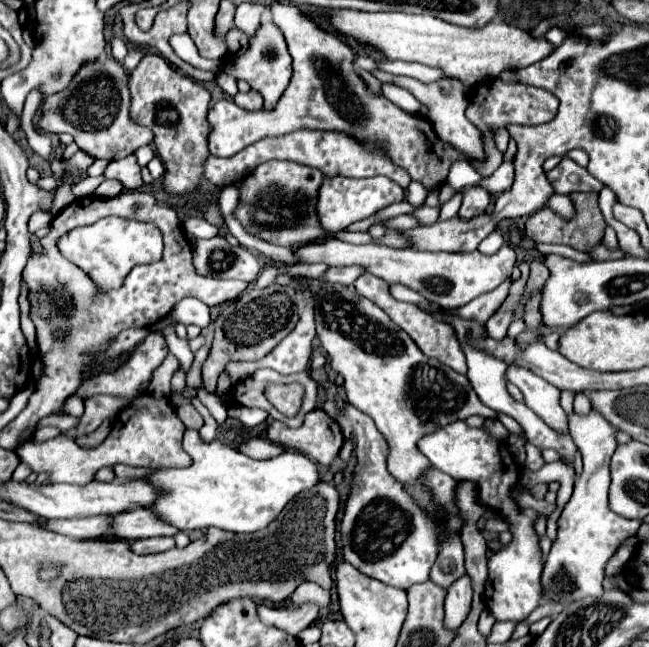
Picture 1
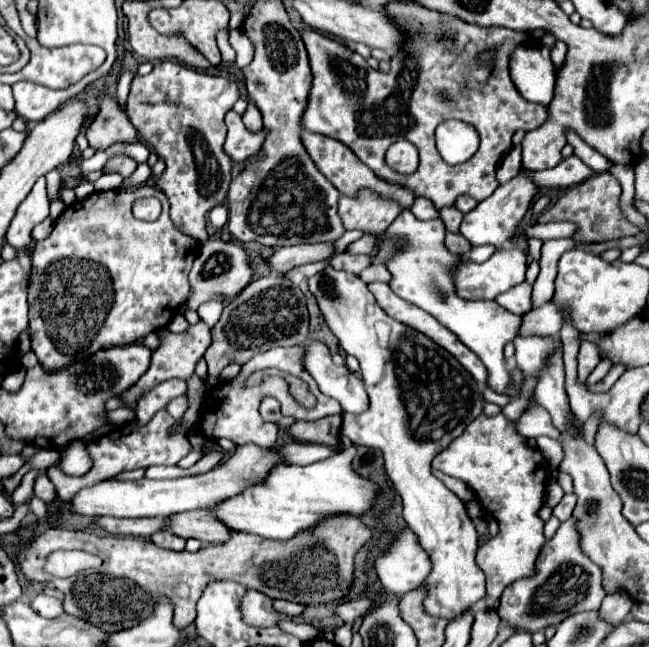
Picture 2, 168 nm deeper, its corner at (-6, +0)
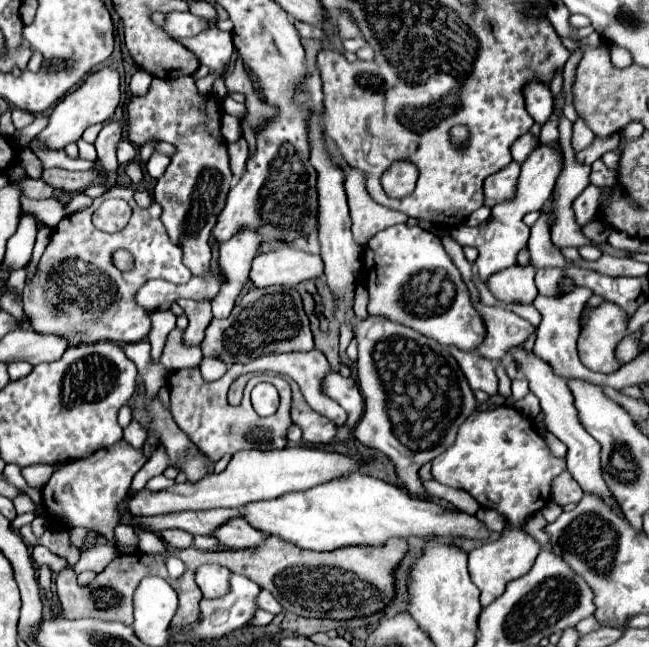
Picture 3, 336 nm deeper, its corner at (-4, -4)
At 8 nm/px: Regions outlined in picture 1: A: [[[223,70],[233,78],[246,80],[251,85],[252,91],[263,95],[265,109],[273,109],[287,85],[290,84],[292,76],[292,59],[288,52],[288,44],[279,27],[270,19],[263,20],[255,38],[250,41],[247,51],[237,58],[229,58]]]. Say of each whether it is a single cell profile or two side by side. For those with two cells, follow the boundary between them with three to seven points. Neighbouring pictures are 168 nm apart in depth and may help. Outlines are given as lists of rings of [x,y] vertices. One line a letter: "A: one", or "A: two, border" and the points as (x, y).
A: one

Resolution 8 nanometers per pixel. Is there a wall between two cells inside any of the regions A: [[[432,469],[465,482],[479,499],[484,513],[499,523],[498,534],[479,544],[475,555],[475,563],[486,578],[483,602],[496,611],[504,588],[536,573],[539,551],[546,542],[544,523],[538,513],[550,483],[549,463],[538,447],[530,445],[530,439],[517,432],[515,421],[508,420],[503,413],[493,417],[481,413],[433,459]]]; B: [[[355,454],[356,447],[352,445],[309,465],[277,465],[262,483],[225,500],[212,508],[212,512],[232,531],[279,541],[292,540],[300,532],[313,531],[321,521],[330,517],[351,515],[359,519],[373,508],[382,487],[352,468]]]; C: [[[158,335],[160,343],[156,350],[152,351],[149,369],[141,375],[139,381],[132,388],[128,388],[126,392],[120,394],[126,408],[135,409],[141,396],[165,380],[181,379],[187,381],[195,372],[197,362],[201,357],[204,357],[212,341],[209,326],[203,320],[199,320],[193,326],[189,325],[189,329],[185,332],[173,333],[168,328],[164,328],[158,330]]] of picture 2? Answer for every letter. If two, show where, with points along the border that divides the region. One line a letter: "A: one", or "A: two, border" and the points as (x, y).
A: one
B: one
C: one

